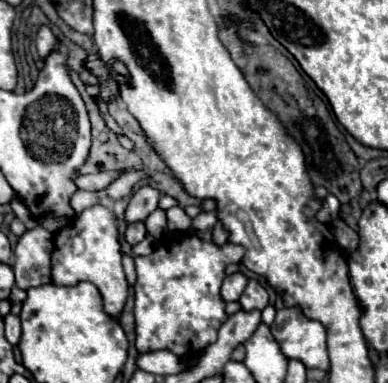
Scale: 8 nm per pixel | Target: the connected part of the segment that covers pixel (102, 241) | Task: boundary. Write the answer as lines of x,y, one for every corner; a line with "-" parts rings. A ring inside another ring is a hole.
94,205
92,209
82,211
72,225
66,225
56,235
56,249
52,251
52,283
56,285
76,285
78,281
94,283
102,293
106,313
118,317
128,297
128,283
122,269
122,247
118,239
120,237
116,215
108,207

